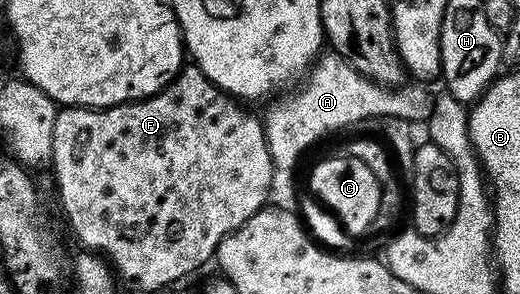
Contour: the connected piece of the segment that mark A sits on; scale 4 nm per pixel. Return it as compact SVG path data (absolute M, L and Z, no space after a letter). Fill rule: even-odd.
M324 51L312 63L305 79L298 85L299 93L296 96L280 95L275 98L280 100L272 99L266 105L267 116L264 115L262 121L271 161L275 167L295 168L299 155L306 148L313 147L322 136L327 136L338 128L347 128L358 120L371 120L374 116L381 116L380 118L393 117L425 122L429 114L433 114L435 96L427 93L423 86L407 87L390 88L375 84L357 70L353 70L353 66L349 66L336 52Z

